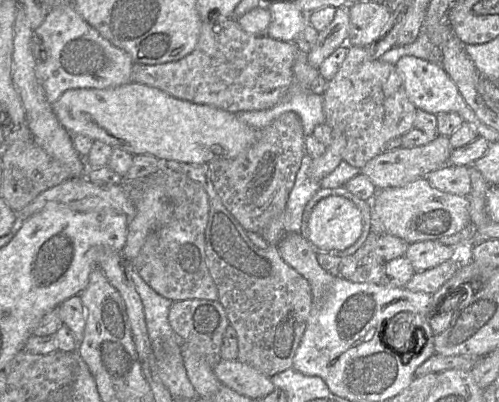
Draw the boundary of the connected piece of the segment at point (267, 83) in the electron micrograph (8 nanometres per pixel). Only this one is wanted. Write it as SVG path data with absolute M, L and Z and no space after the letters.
M235 18L202 22L195 49L184 58L156 65L134 63L131 82L158 88L172 97L208 104L228 112L258 111L277 105L293 83L298 47L265 35L245 32Z

